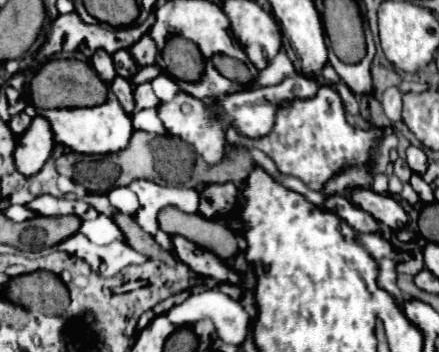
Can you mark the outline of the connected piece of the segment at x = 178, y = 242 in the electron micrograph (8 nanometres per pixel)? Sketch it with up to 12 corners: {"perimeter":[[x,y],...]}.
{"perimeter":[[172,237],[176,257],[194,273],[218,281],[240,283],[214,253],[192,245],[186,237]]}

